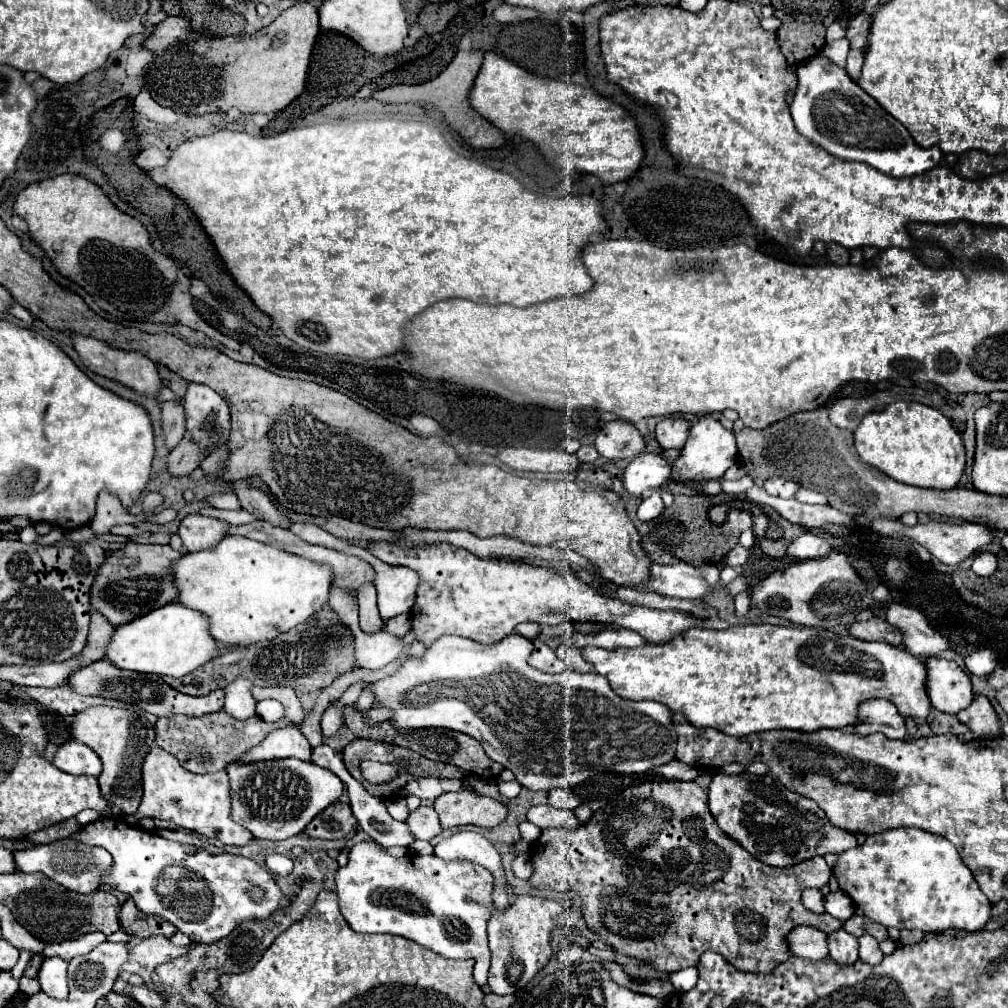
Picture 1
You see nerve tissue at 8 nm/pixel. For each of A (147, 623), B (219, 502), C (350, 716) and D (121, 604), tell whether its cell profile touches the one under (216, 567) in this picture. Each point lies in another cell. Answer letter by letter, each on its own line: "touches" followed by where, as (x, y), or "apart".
A: touches (205, 616)
B: apart
C: apart
D: touches (174, 576)

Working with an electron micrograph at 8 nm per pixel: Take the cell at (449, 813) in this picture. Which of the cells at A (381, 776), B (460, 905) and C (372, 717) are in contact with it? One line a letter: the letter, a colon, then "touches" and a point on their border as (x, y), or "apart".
A: apart
B: apart
C: apart

